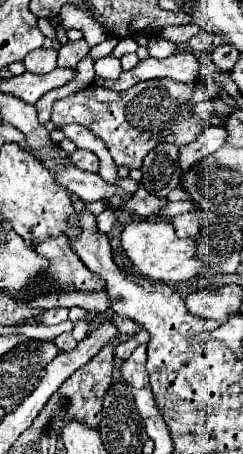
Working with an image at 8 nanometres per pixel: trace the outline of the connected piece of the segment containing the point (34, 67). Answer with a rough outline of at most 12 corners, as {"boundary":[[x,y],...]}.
{"boundary":[[35,49],[23,59],[31,73],[57,67],[55,49]]}

